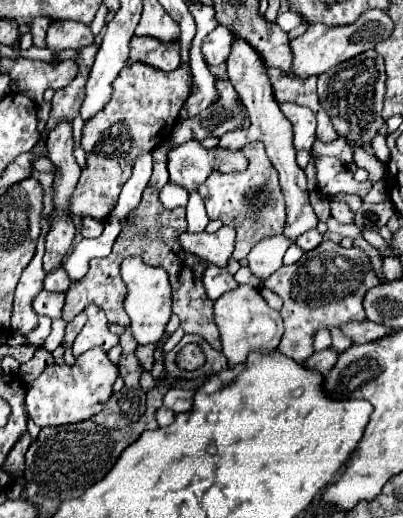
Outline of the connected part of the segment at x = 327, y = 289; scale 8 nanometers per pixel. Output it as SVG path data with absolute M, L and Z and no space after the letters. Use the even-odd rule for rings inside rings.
M323 242L315 250L305 252L297 266L281 266L267 278L267 288L283 298L281 318L285 332L279 350L297 362L305 362L313 354L315 330L327 326L337 328L349 320L365 320L361 302L365 292L377 284L379 278L369 258L359 248L343 248L335 242ZM345 284L347 290L343 290Z

